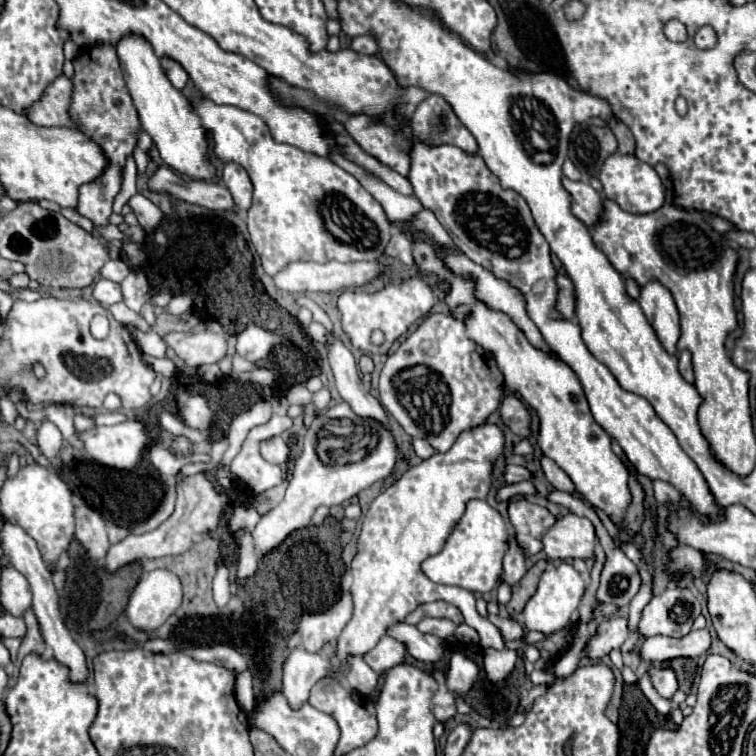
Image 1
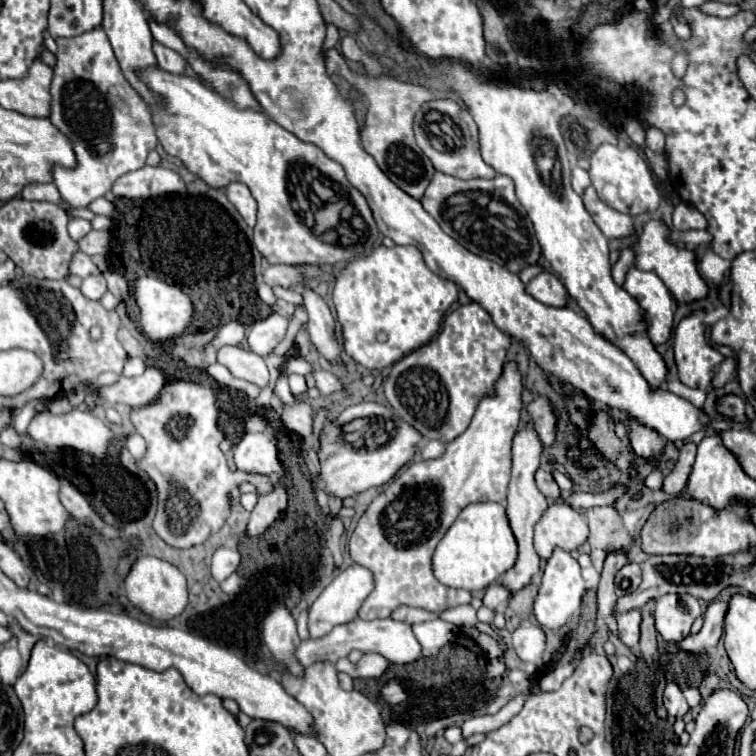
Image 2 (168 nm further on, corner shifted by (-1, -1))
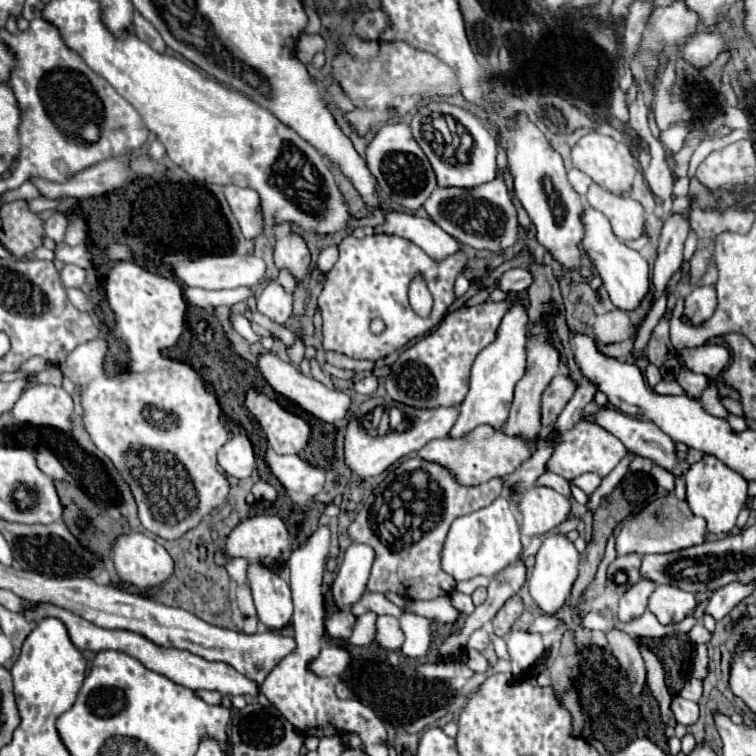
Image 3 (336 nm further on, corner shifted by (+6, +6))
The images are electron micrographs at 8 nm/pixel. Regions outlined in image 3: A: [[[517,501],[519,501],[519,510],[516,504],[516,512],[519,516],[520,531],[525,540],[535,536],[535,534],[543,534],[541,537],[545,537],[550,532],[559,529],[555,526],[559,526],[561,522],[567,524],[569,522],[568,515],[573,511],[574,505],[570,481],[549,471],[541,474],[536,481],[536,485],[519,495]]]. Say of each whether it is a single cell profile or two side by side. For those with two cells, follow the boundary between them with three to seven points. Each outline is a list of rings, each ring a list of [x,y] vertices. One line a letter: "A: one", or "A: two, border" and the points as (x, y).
A: two, border (536, 485), (544, 484), (552, 487), (571, 500)

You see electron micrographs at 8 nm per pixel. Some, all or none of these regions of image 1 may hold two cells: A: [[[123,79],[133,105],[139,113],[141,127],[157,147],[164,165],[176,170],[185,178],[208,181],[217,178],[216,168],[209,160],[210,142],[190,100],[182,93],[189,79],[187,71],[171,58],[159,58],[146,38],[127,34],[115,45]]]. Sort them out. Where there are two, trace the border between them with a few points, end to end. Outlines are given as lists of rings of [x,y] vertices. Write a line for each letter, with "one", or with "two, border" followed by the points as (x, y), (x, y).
A: two, border (160, 59), (160, 67), (166, 78), (176, 89), (181, 91)

